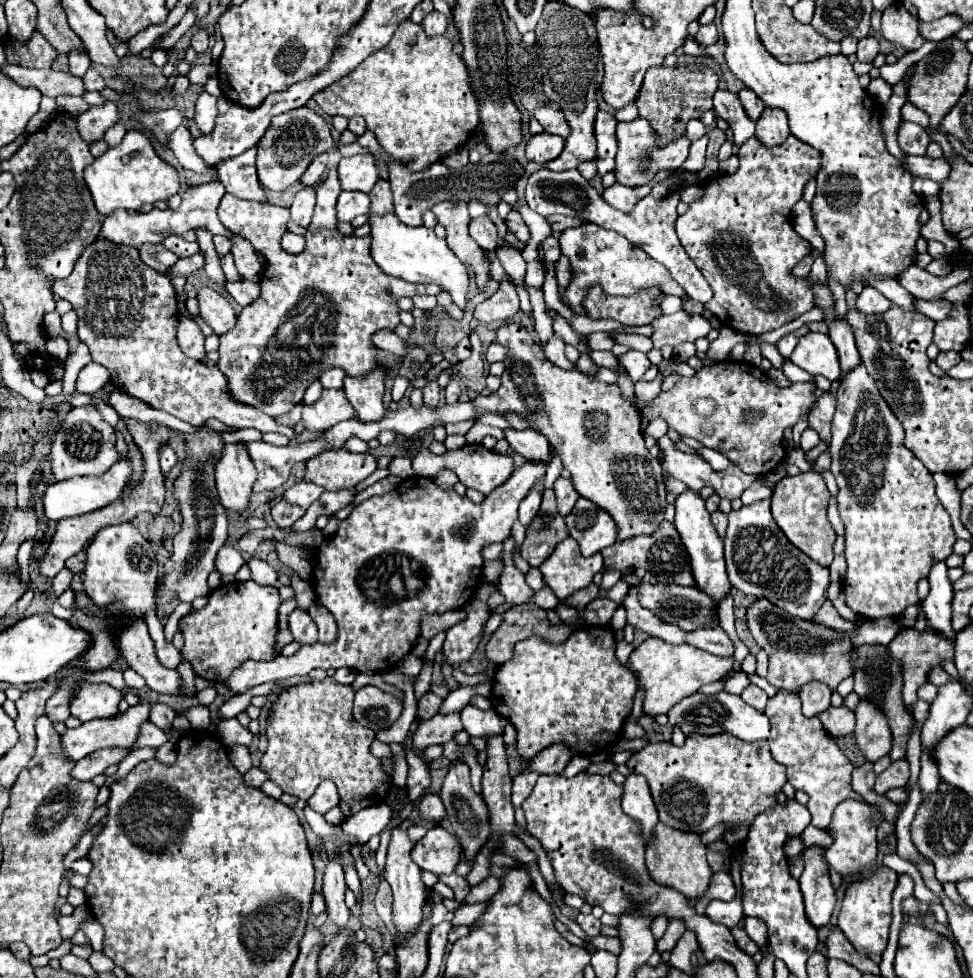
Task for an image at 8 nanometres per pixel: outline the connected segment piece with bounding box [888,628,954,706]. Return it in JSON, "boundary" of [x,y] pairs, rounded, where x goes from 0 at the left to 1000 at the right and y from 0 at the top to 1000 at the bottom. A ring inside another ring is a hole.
{"boundary":[[[929,642],[915,656],[913,665],[919,673],[929,679],[929,720],[941,720],[941,706],[954,695],[958,681],[966,679],[968,673],[978,673],[978,656],[968,654],[958,644],[943,646],[939,642]]]}

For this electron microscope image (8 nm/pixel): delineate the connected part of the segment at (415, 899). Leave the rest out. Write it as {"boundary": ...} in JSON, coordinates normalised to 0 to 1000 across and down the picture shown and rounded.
{"boundary":[[[407,845],[403,849],[403,857],[399,863],[399,877],[397,877],[397,890],[395,890],[395,900],[403,906],[405,912],[405,943],[407,943],[407,951],[409,951],[409,965],[423,955],[423,951],[428,951],[428,947],[434,941],[434,926],[438,922],[438,906],[434,902],[434,890],[423,881],[421,877],[421,869],[425,867],[425,861],[419,857],[417,849],[413,849],[411,845]]]}

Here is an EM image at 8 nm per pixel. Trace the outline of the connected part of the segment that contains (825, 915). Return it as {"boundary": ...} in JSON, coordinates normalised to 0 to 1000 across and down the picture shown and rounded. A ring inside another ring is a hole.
{"boundary":[[[837,865],[826,871],[828,888],[822,896],[822,910],[826,916],[826,933],[837,949],[847,949],[853,943],[859,914],[851,896],[851,883],[845,875],[847,867]]]}

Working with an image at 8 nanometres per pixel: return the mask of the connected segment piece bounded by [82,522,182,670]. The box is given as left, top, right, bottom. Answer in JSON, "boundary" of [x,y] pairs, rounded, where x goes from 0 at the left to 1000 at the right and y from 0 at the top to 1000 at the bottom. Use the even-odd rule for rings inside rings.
{"boundary":[[[127,534],[121,538],[111,538],[103,542],[95,550],[95,554],[88,560],[88,581],[86,581],[86,605],[90,611],[105,620],[115,616],[127,616],[132,622],[146,624],[150,628],[150,638],[154,644],[154,650],[160,661],[160,671],[166,681],[181,685],[187,677],[185,667],[179,663],[177,656],[171,656],[166,638],[158,626],[158,603],[162,595],[162,577],[156,562],[156,556],[142,544],[142,540],[136,534]]]}

